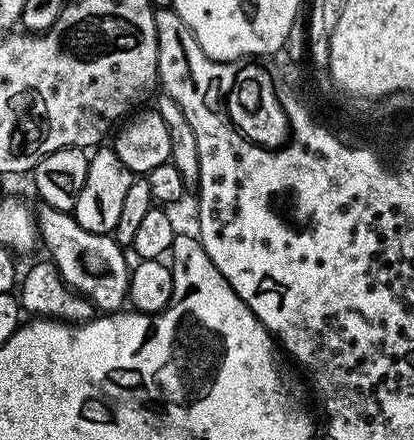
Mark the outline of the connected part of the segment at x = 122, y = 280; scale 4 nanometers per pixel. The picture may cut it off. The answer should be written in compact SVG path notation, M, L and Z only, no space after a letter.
M41 204L36 213L36 224L38 226L38 237L48 248L47 256L50 258L62 279L68 284L68 288L74 293L80 294L87 301L91 301L97 310L105 314L115 313L125 308L128 301L128 274L130 272L130 261L124 258L125 250L116 241L115 236L106 233L91 233L86 231L77 223L72 213L59 213L54 207Z

